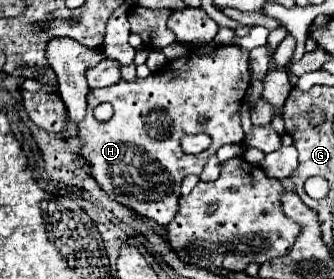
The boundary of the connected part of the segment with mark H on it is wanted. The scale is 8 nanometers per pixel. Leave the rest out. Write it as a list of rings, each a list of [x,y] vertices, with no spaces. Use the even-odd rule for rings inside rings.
[[[234,44],[218,46],[212,52],[188,52],[180,58],[170,60],[164,70],[152,72],[148,78],[134,78],[130,82],[118,80],[110,88],[90,90],[88,92],[88,108],[84,120],[78,124],[82,136],[80,154],[92,168],[92,178],[98,186],[118,204],[138,212],[154,220],[156,224],[170,224],[170,220],[178,212],[178,198],[180,198],[180,184],[182,178],[188,174],[200,174],[206,160],[216,154],[216,150],[224,144],[242,142],[244,132],[240,126],[240,106],[244,102],[246,90],[250,86],[250,68],[248,68],[248,50],[238,48]],[[100,102],[110,102],[114,106],[114,116],[110,122],[102,124],[94,118],[92,110]],[[198,116],[208,116],[206,124],[198,122]],[[186,134],[208,134],[212,144],[202,154],[184,154],[180,148],[180,138]]]

